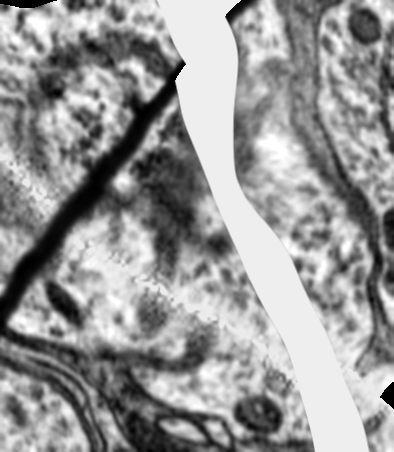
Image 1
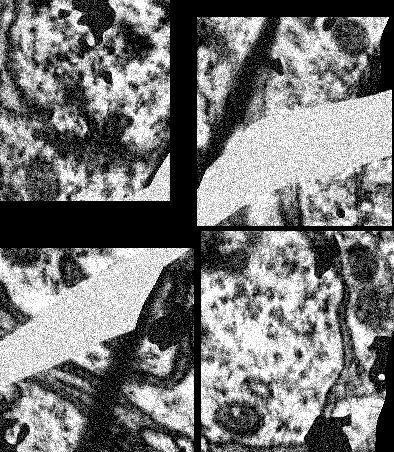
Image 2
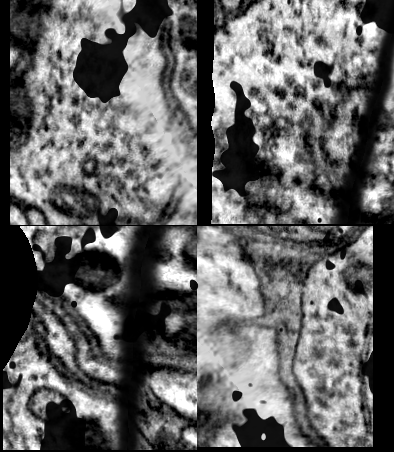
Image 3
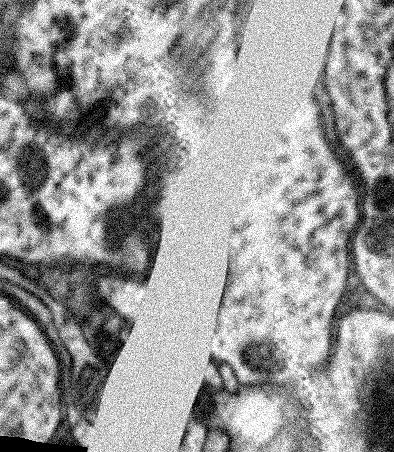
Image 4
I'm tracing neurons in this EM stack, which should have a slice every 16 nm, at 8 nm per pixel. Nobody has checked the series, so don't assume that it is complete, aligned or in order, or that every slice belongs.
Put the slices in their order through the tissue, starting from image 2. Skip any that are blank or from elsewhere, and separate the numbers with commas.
2, 1, 4, 3

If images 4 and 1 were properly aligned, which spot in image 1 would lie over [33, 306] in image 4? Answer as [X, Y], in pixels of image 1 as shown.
[72, 389]

